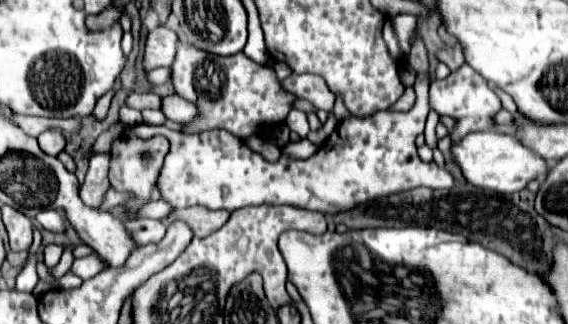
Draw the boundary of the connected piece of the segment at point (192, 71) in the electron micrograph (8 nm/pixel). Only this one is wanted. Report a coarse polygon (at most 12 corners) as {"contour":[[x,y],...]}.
{"contour":[[186,42],[176,94],[200,108],[186,132],[238,138],[284,122],[294,96],[244,52]]}

